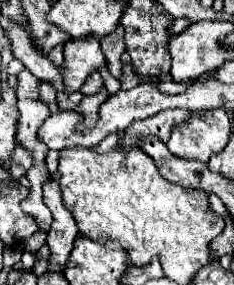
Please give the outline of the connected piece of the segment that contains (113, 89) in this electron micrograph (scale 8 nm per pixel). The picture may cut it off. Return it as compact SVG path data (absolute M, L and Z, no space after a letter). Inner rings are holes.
M103 65L101 69L99 69L99 73L103 75L103 79L105 79L105 89L109 91L109 95L113 95L113 93L117 93L117 91L121 91L121 83L107 71L107 65Z

